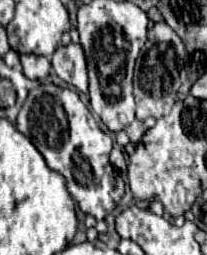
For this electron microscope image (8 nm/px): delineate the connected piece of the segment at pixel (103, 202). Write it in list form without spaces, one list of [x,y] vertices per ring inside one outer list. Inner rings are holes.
[[[42,83],[32,89],[18,113],[16,129],[34,143],[50,169],[66,177],[72,199],[86,215],[104,219],[118,207],[126,183],[108,161],[112,139],[98,127],[90,109],[80,101],[76,91],[68,87],[62,89],[54,83]]]

